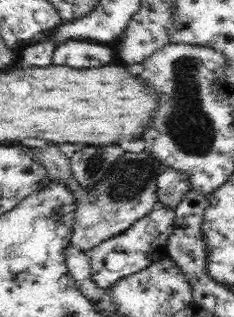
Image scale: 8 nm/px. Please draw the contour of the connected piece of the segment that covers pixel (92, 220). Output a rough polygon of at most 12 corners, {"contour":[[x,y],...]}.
{"contour":[[55,144],[32,149],[75,197],[70,242],[88,252],[147,216],[161,163],[124,152],[91,191]]}

